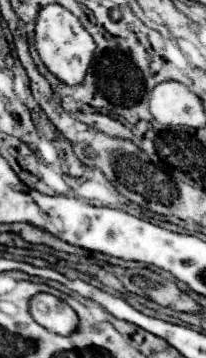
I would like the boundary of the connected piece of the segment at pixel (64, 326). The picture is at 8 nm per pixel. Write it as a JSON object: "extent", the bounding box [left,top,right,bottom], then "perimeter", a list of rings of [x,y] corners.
{"extent":[30,293,78,335],"perimeter":[[[36,293],[30,299],[30,315],[36,323],[58,335],[70,335],[78,327],[74,309],[50,293]]]}

